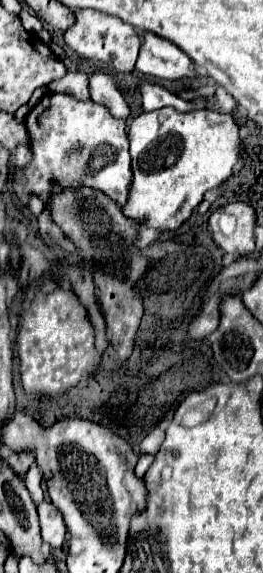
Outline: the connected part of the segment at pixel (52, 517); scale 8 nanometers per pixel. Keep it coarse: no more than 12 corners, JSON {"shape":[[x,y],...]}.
{"shape":[[43,501],[37,505],[41,537],[53,549],[65,541],[61,511]]}

